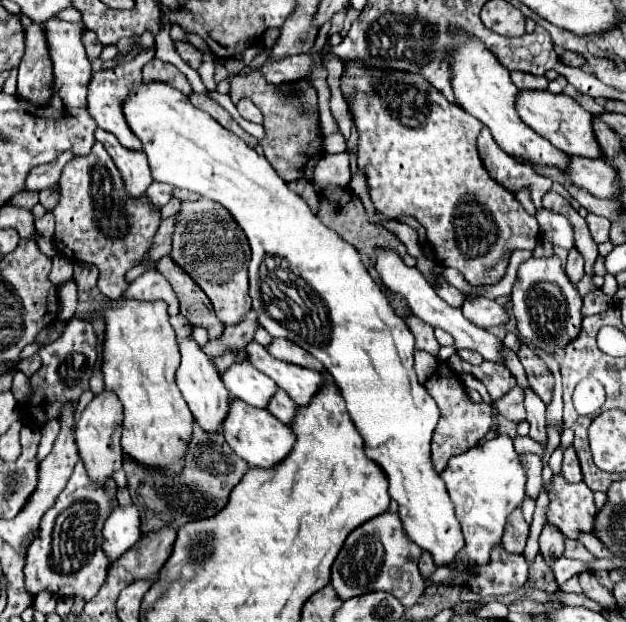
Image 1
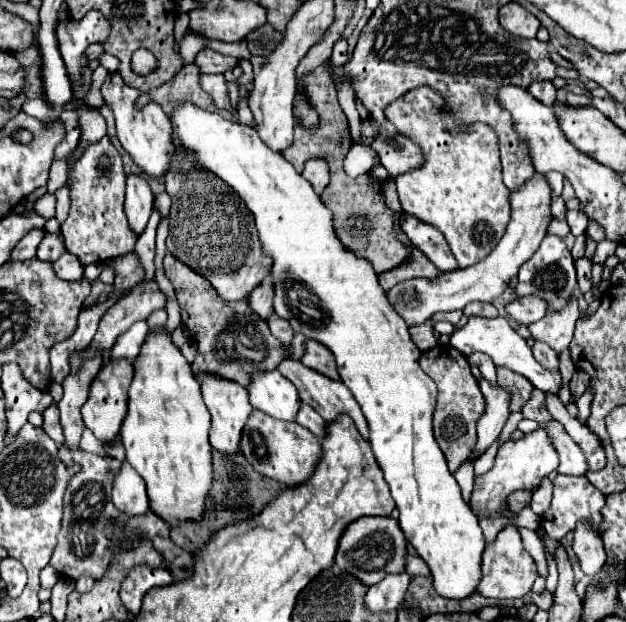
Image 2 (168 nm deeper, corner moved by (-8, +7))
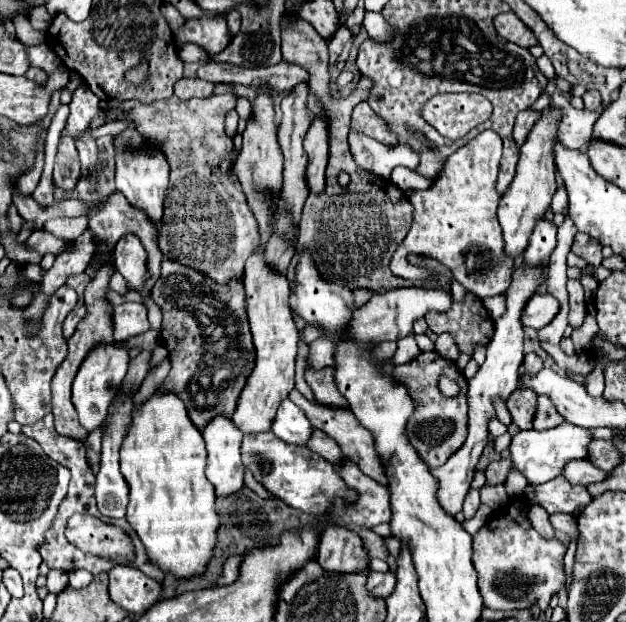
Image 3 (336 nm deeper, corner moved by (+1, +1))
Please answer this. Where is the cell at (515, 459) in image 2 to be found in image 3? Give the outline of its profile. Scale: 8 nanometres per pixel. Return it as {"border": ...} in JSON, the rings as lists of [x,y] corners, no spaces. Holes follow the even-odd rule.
{"border":[[[560,424],[550,430],[522,430],[512,438],[510,444],[510,456],[512,464],[528,478],[530,484],[542,484],[548,480],[554,480],[562,474],[564,464],[572,460],[586,460],[588,458],[588,444],[592,440],[590,430],[584,430],[574,424]]]}

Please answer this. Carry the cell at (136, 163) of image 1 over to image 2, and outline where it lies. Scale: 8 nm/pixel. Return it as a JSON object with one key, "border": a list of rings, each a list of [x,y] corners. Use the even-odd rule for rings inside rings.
{"border":[[[143,174],[127,176],[127,198],[125,198],[125,214],[129,218],[129,226],[135,234],[141,234],[147,226],[153,208],[153,192]]]}

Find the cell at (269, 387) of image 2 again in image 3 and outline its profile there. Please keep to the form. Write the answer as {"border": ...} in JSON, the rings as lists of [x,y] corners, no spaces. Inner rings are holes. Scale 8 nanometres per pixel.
{"border":[[[284,400],[278,408],[276,420],[272,424],[272,432],[286,444],[306,446],[314,428],[306,418],[306,414],[292,400]]]}

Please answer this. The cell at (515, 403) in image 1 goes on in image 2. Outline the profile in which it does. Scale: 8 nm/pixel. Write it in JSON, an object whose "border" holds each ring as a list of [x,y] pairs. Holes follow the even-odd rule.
{"border":[[[533,390],[529,402],[525,402],[525,406],[521,408],[523,418],[531,418],[537,420],[539,424],[545,424],[551,420],[551,414],[545,408],[545,394],[541,394],[541,390]]]}

